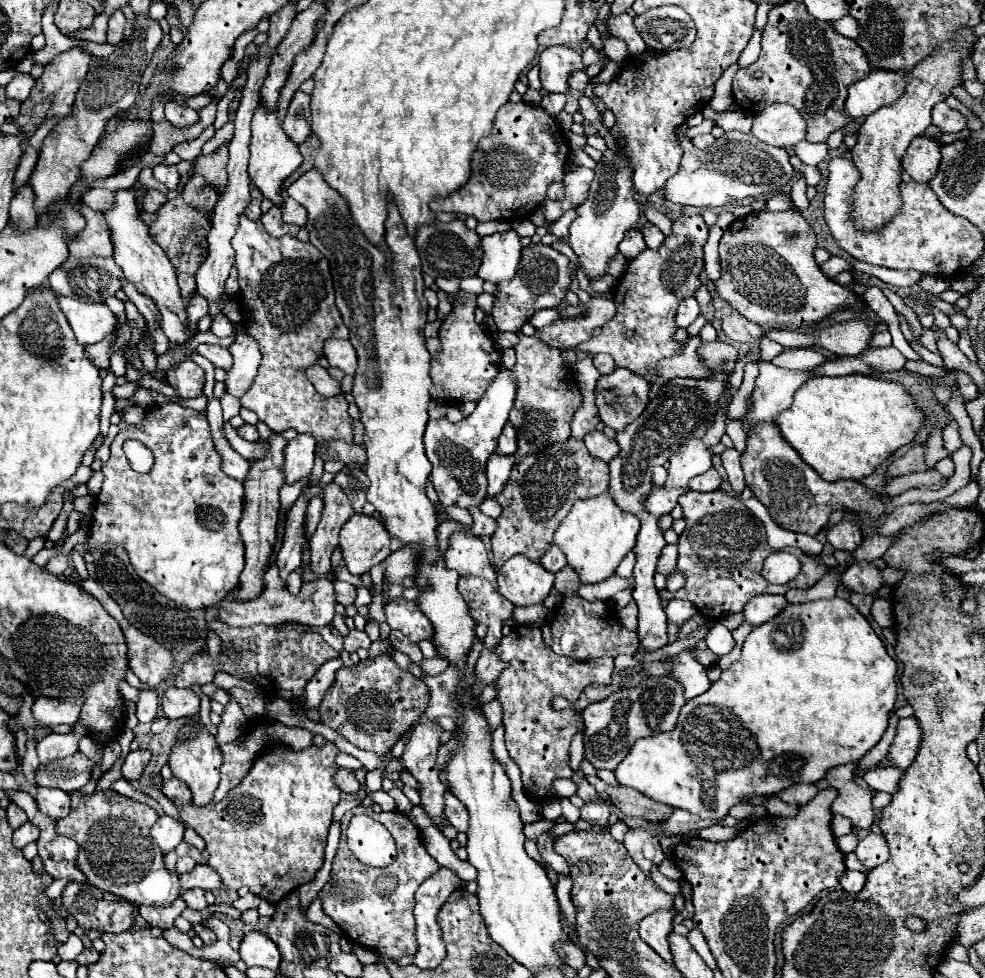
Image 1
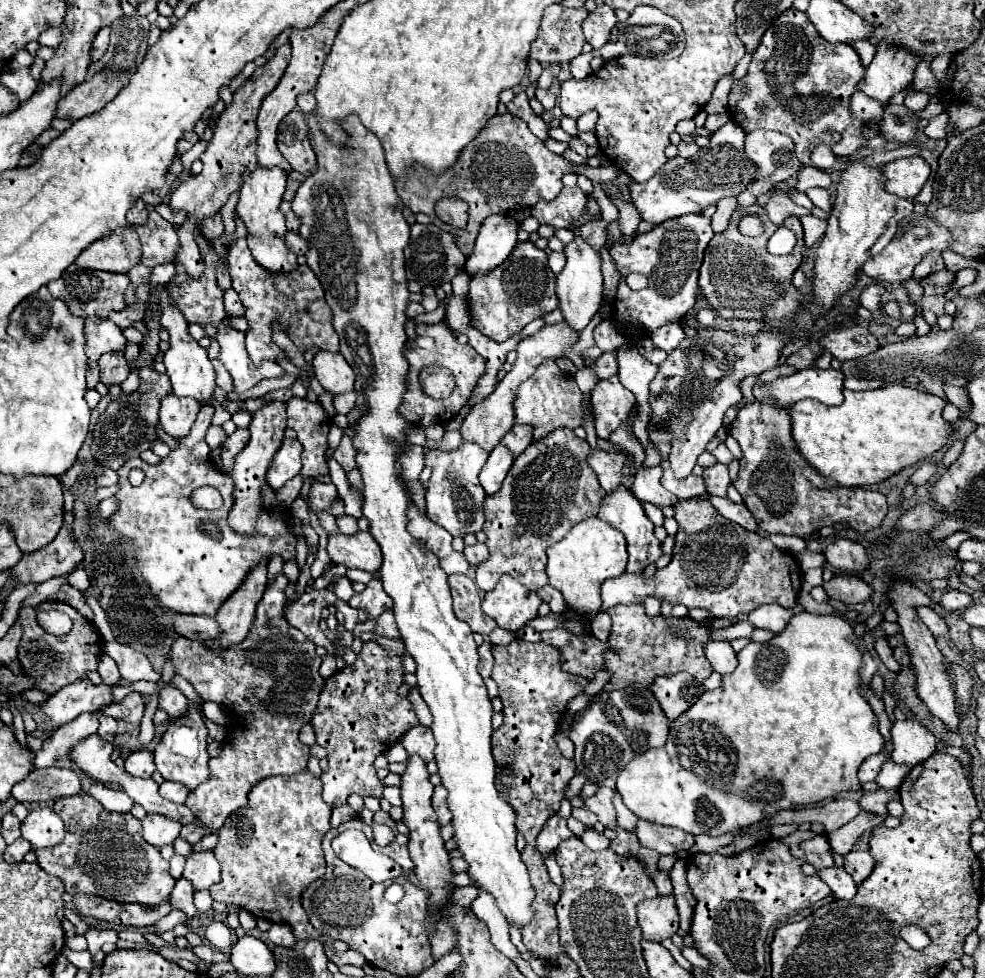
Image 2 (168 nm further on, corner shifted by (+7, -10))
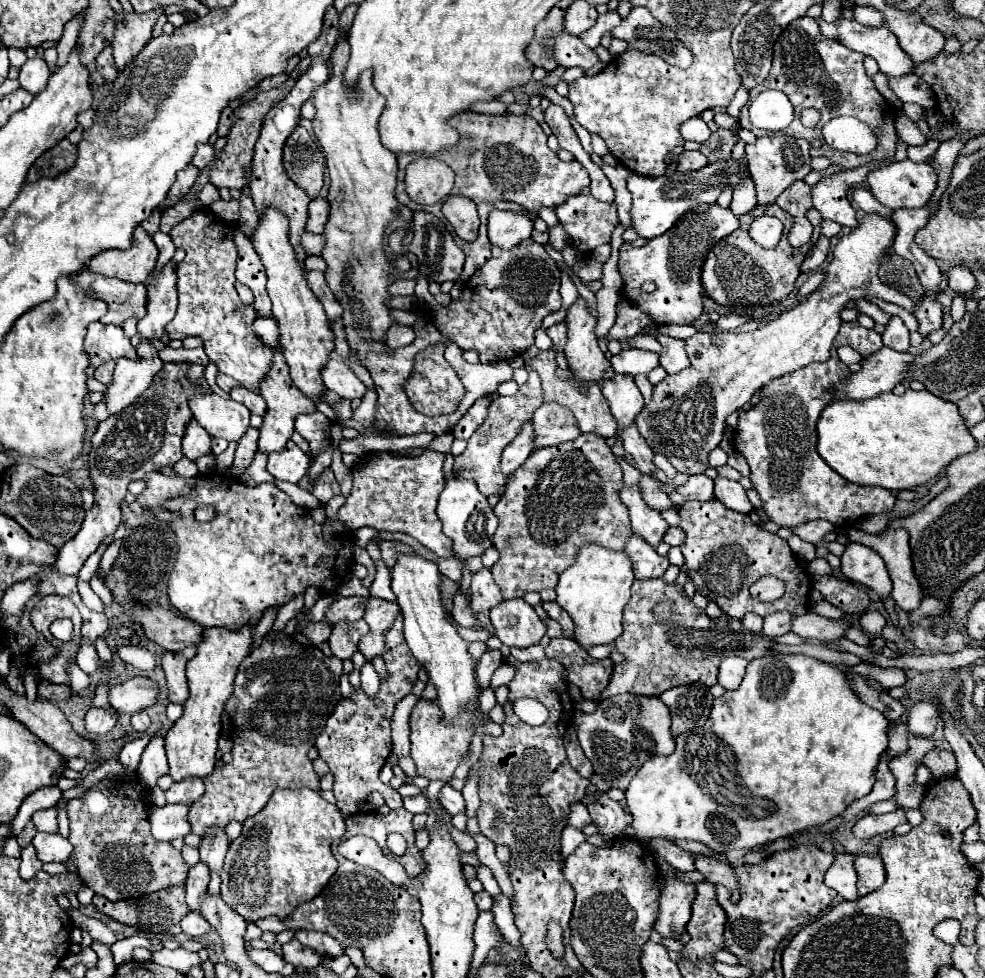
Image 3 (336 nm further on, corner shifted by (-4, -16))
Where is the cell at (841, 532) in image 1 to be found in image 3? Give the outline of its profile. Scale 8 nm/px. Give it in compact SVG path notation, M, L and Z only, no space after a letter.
M852 542L846 546L840 560L842 560L842 574L850 582L872 588L874 592L880 594L882 600L892 592L892 580L888 576L884 560L872 548Z

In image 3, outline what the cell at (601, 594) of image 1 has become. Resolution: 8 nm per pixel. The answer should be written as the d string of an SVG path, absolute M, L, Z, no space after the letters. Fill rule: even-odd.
M718 500L686 502L678 508L678 514L682 518L680 526L686 532L686 542L682 544L686 574L694 582L696 590L710 602L716 602L722 612L732 618L742 618L748 612L760 616L774 612L790 612L792 616L806 614L810 606L812 578L782 538L766 532L762 526L756 526L746 514L724 508ZM762 576L780 578L786 584L784 596L774 602L752 598L748 588Z

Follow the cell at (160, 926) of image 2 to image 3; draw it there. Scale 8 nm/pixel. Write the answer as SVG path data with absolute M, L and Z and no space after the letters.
M194 912L186 914L186 916L182 918L182 924L180 924L180 926L182 926L182 932L184 932L186 936L192 936L192 938L202 936L202 934L206 934L206 932L210 930L208 920L204 920L204 916L194 914Z

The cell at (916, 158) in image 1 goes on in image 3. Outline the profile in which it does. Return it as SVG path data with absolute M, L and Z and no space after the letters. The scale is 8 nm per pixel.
M912 160L892 162L892 164L884 166L884 168L872 170L866 180L868 180L870 190L876 196L876 200L882 202L884 206L892 208L892 210L896 210L896 208L920 208L920 206L924 206L932 198L936 186L938 186L938 174L936 174L936 170L930 164L926 164L926 162L916 164Z

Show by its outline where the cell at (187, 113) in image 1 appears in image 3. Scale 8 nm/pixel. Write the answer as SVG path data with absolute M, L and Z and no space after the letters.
M198 144L196 154L192 158L192 164L196 168L206 168L214 160L214 148L210 144Z

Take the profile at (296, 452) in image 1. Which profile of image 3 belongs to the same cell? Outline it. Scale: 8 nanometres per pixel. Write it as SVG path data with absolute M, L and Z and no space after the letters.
M292 440L286 444L284 450L272 452L268 456L268 472L276 480L284 480L292 484L298 484L306 476L308 464L310 464L310 456L304 450L300 450Z

